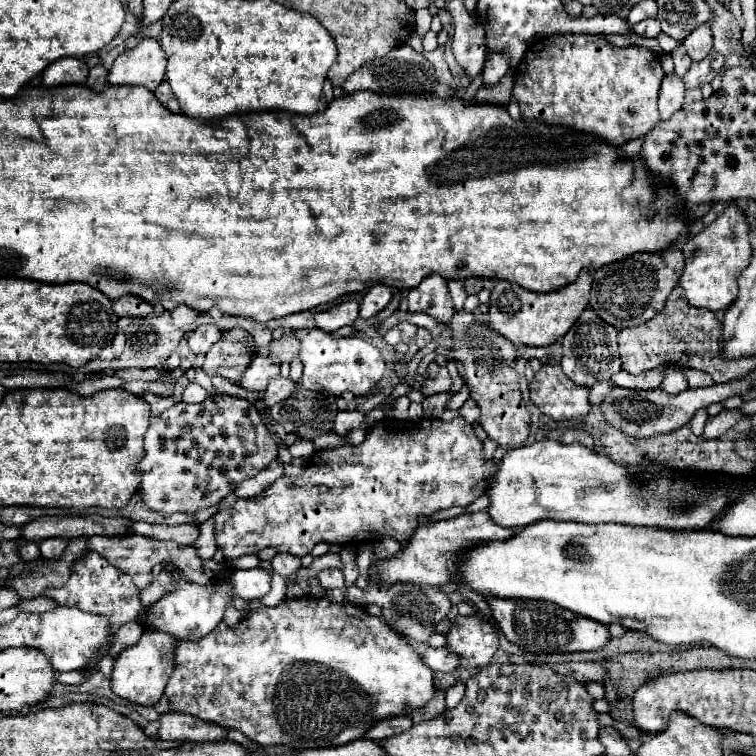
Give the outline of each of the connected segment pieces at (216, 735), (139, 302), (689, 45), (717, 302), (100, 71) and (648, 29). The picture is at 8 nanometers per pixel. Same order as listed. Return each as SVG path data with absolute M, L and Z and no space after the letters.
M167 712L159 716L159 722L161 728L157 736L161 740L221 740L227 734L227 728L221 728L215 722L195 718L191 714Z
M127 294L127 296L121 296L119 300L113 302L113 312L117 316L147 316L153 312L153 306L149 302L145 302L143 298L139 296L133 296L133 294Z
M705 22L703 26L695 28L695 30L683 40L683 46L685 46L687 54L689 54L693 60L703 60L703 58L711 52L711 46L713 46L713 36L711 36L709 24Z
M729 204L715 222L705 226L695 236L689 236L681 248L685 256L685 270L679 278L679 286L685 290L685 298L691 306L707 310L725 310L737 298L737 278L749 266L749 222L737 204Z
M103 64L95 66L89 70L89 78L87 78L87 86L91 86L93 90L103 90L107 84L107 70Z
M647 18L647 20L637 22L637 24L633 26L633 30L635 30L635 34L639 34L639 36L655 38L655 36L661 32L661 26L659 26L659 22L657 22L655 18Z

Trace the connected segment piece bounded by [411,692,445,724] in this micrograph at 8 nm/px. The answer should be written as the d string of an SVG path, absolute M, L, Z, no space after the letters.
M435 692L435 698L431 698L431 702L427 702L427 706L423 706L423 710L415 710L415 714L411 714L413 722L425 722L431 718L437 718L441 712L445 710L445 692Z

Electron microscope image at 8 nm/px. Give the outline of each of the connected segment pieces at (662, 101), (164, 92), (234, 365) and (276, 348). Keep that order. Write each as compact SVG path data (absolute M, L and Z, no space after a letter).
M667 74L661 82L661 90L659 90L659 112L661 118L667 120L671 118L671 114L675 114L681 106L683 106L683 98L685 98L685 84L677 74Z
M163 80L163 82L157 86L155 96L157 96L157 98L159 98L159 102L163 102L163 106L165 106L165 108L169 108L171 112L181 112L179 100L175 98L175 94L173 94L173 90L171 90L171 86L169 86L169 82L167 82L167 80Z
M231 328L221 334L219 342L211 346L211 350L205 356L203 370L209 376L225 376L231 382L239 384L239 378L245 370L245 366L255 356L257 348L253 344L253 338L243 328Z
M291 330L291 334L281 336L281 338L273 338L269 342L269 350L271 350L271 360L281 364L281 362L291 362L299 356L299 348L301 342L295 336L295 330Z

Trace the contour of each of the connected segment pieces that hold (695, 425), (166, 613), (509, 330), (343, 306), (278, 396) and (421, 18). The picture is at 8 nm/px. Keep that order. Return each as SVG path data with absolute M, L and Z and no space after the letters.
M699 410L693 418L691 418L691 430L697 434L697 436L701 436L703 434L703 428L705 428L705 422L707 422L707 418L709 418L709 414L707 414L707 410Z
M163 562L163 572L175 582L175 590L165 594L159 602L153 606L145 608L139 612L139 622L149 628L149 630L159 630L173 634L179 640L199 640L207 636L221 620L227 604L231 604L233 596L239 596L243 600L253 600L253 598L263 598L269 592L269 582L271 574L267 574L261 568L251 568L251 570L233 570L229 578L213 578L207 586L189 582L183 578L181 570L171 570L171 562Z
M585 268L581 270L575 282L547 294L525 290L507 280L497 280L495 288L491 290L489 326L513 344L525 344L525 346L553 344L573 326L573 322L585 310L590 300L590 291L591 275Z
M345 300L341 304L335 304L329 310L323 312L315 312L315 326L325 330L325 332L333 332L339 330L341 326L353 324L353 320L359 316L359 304L355 300Z
M281 376L273 378L273 380L269 382L265 394L263 394L263 396L265 396L265 404L271 408L273 404L281 402L283 398L289 398L289 396L293 394L295 386L297 386L297 384L295 384L291 378L281 378Z
M417 10L414 31L420 36L425 35L431 26L432 16L428 10Z

